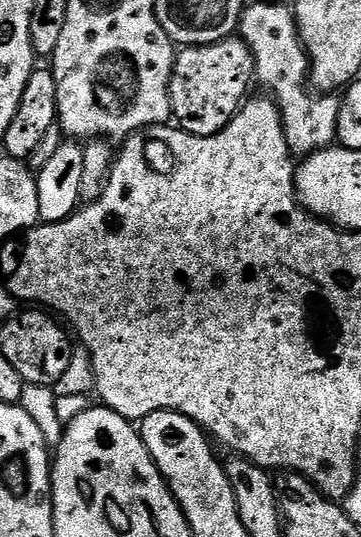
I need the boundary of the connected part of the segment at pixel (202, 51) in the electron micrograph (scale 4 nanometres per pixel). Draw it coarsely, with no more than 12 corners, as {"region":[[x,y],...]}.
{"region":[[240,35],[182,47],[169,87],[176,127],[219,134],[254,87]]}

